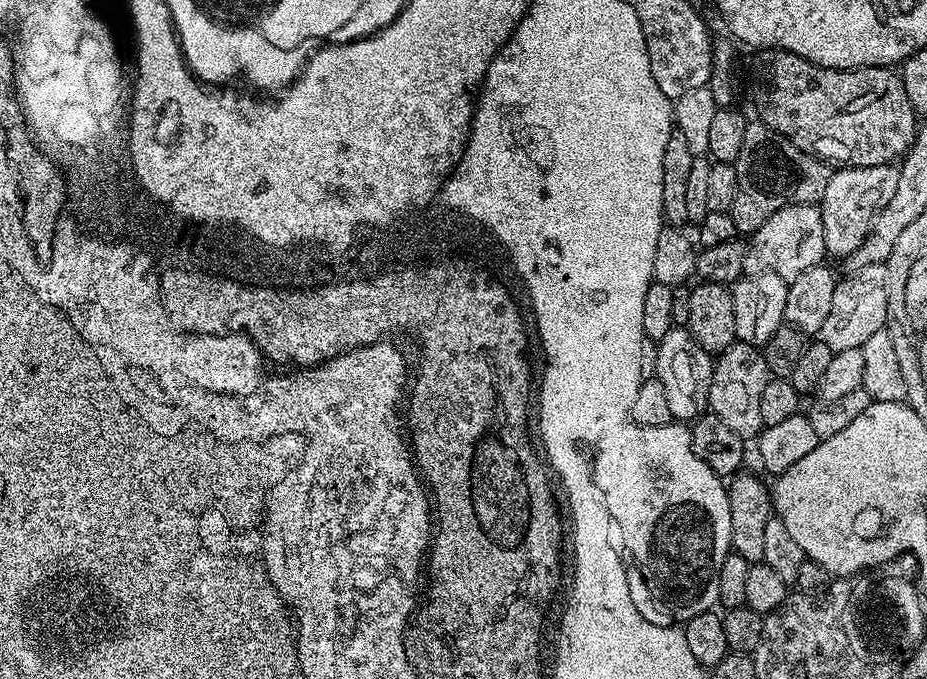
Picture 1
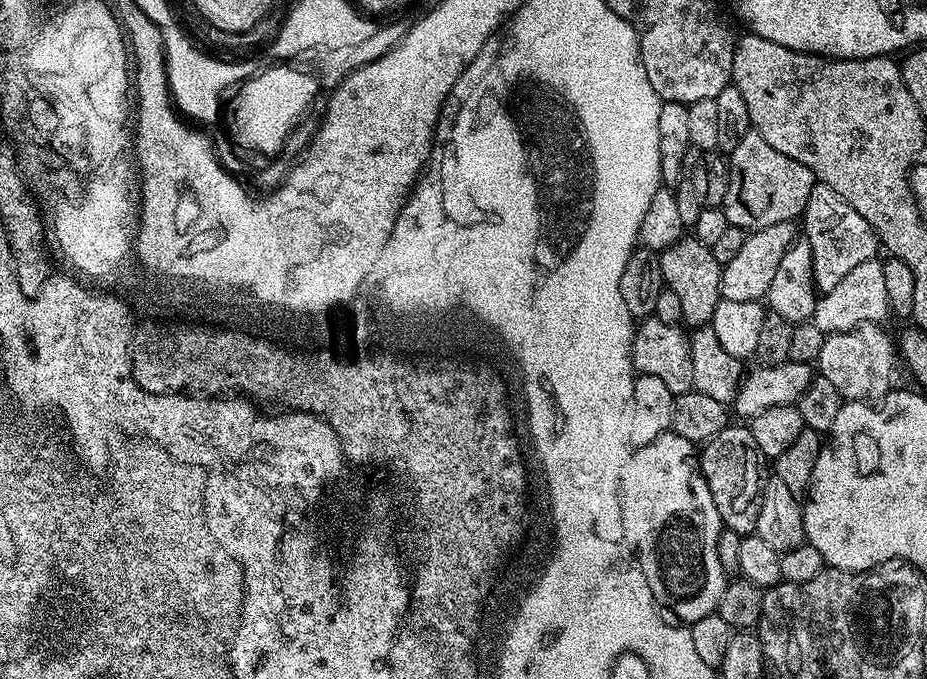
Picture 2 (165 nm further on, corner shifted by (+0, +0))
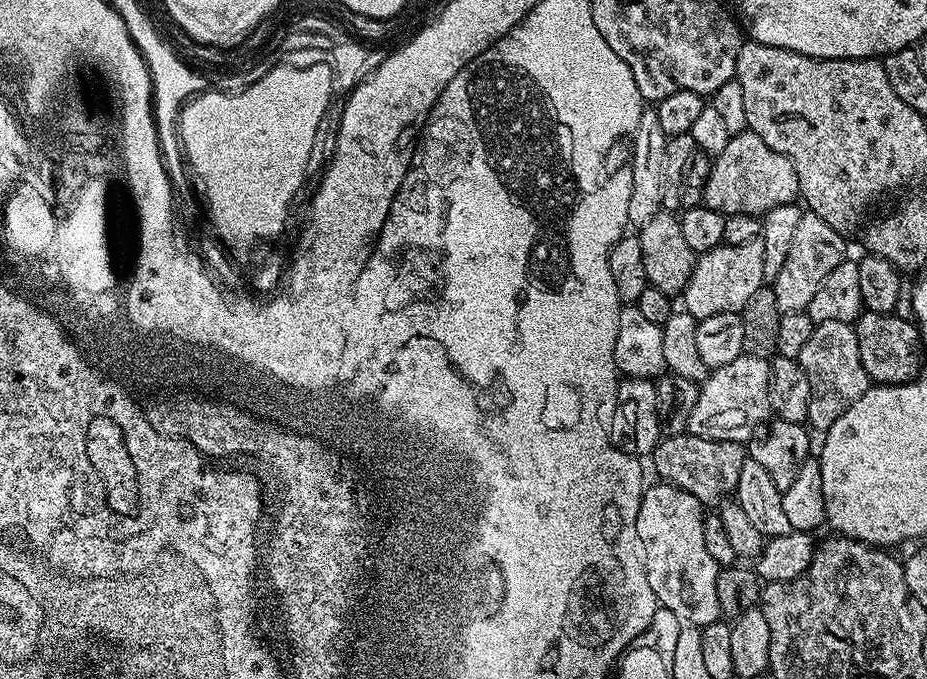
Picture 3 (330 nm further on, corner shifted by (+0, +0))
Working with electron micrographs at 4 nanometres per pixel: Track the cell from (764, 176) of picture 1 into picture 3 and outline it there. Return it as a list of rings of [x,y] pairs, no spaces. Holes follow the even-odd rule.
[[[745,130],[735,133],[730,142],[726,142],[726,150],[722,150],[712,160],[710,178],[704,187],[703,207],[713,208],[724,213],[725,216],[734,214],[750,214],[751,216],[763,217],[764,213],[774,210],[774,206],[791,204],[799,197],[798,174],[794,174],[794,166],[778,150],[770,150],[766,142],[758,133]]]

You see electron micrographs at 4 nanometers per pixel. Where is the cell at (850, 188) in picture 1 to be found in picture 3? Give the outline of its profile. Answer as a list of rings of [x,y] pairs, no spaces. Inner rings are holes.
[[[805,211],[798,218],[786,262],[782,262],[782,270],[778,270],[776,279],[770,284],[780,313],[803,312],[810,306],[810,298],[814,298],[818,286],[822,286],[822,278],[826,278],[826,274],[830,274],[830,270],[834,270],[834,266],[846,258],[844,240],[840,235],[837,228],[822,222],[818,214]]]

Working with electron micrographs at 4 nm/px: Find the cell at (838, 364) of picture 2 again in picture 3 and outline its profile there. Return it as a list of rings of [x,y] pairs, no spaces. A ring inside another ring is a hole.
[[[822,322],[816,324],[810,334],[810,342],[806,342],[806,346],[802,346],[802,354],[798,359],[800,365],[804,367],[806,378],[810,378],[810,394],[812,397],[810,398],[807,423],[813,429],[816,427],[820,428],[819,430],[827,430],[847,408],[854,402],[858,402],[858,398],[862,398],[862,394],[870,386],[868,375],[862,366],[862,354],[858,352],[856,329],[852,324],[846,322]]]

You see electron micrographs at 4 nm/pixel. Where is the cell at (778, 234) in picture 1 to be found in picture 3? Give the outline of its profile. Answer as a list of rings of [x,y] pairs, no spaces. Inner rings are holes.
[[[757,238],[741,244],[723,243],[714,250],[697,255],[696,265],[682,293],[682,308],[698,322],[714,314],[740,312],[765,284],[763,239]]]

